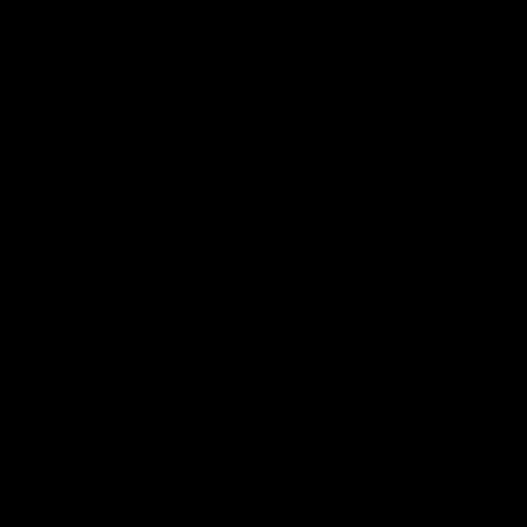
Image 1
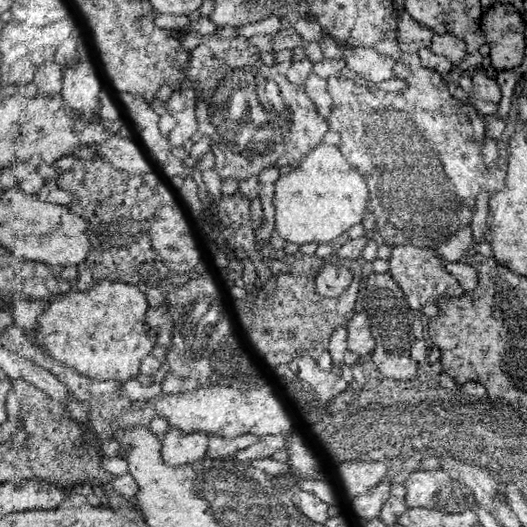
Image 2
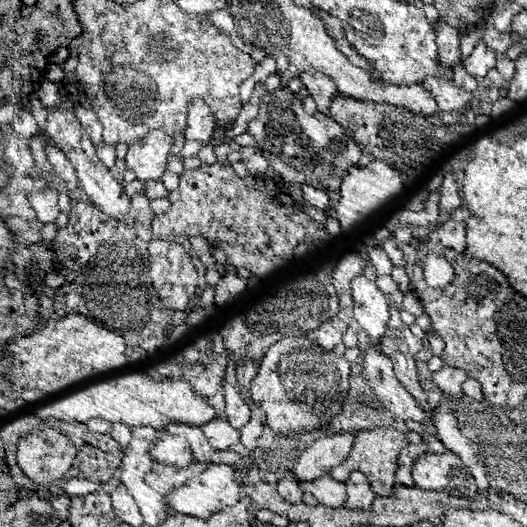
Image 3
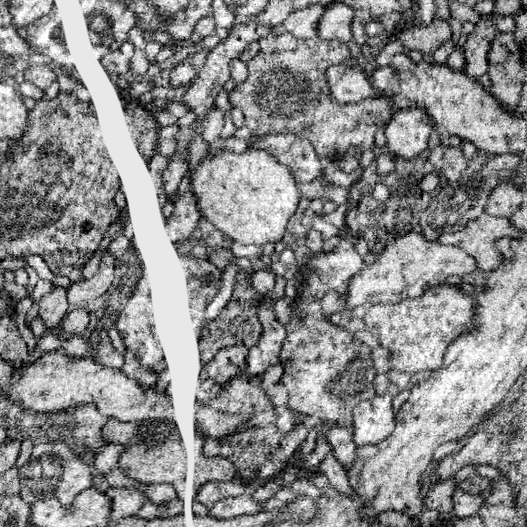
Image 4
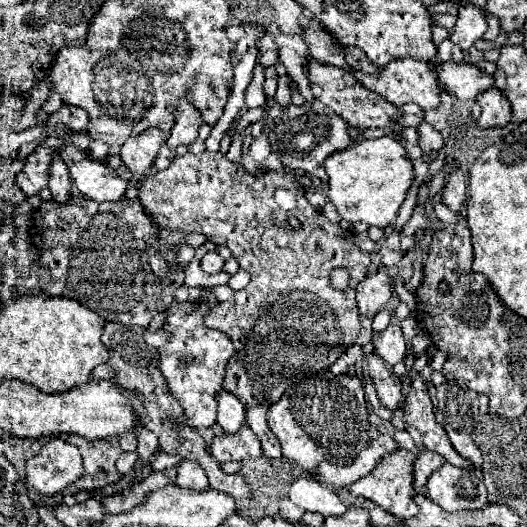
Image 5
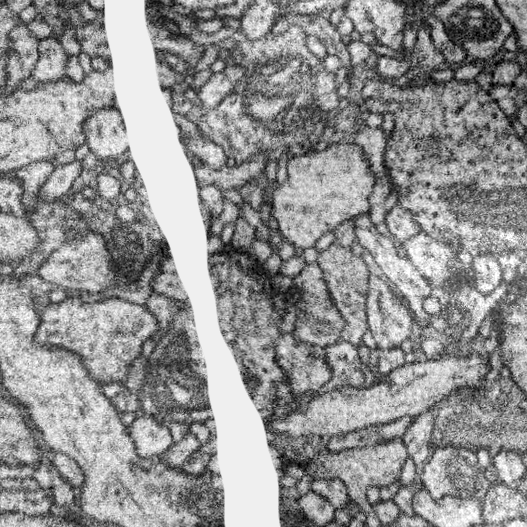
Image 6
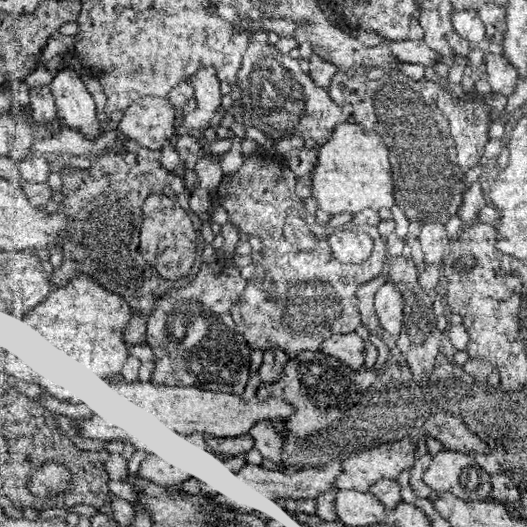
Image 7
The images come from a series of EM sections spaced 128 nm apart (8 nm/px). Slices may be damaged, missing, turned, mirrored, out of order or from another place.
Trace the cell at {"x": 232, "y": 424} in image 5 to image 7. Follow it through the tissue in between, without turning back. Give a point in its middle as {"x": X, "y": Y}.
{"x": 269, "y": 444}

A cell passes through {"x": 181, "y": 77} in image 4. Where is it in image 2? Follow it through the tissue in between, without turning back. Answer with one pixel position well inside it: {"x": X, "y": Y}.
{"x": 374, "y": 67}

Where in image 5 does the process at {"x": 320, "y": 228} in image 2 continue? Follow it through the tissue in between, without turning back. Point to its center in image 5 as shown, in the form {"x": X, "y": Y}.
{"x": 368, "y": 183}

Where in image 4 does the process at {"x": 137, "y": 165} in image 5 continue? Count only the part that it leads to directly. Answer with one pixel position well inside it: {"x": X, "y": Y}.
{"x": 407, "y": 133}

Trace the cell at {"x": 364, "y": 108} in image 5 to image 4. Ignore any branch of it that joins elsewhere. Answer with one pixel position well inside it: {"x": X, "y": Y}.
{"x": 56, "y": 207}

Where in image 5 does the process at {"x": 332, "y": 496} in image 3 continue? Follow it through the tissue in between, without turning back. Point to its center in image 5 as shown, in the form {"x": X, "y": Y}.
{"x": 304, "y": 491}

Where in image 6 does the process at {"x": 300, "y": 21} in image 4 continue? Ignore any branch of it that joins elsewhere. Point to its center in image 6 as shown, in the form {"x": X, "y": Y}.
{"x": 313, "y": 26}

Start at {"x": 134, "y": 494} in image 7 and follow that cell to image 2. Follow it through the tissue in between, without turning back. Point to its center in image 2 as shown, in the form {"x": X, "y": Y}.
{"x": 115, "y": 465}

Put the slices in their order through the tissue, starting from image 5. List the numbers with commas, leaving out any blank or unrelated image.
5, 3, 7, 2, 6, 4

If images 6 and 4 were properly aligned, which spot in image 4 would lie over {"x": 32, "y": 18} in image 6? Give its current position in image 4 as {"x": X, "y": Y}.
{"x": 492, "y": 14}

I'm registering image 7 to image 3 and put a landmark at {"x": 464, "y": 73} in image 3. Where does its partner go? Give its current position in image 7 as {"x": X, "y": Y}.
{"x": 458, "y": 35}

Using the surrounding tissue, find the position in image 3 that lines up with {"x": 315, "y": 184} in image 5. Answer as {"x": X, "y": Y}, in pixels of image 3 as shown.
{"x": 333, "y": 214}

